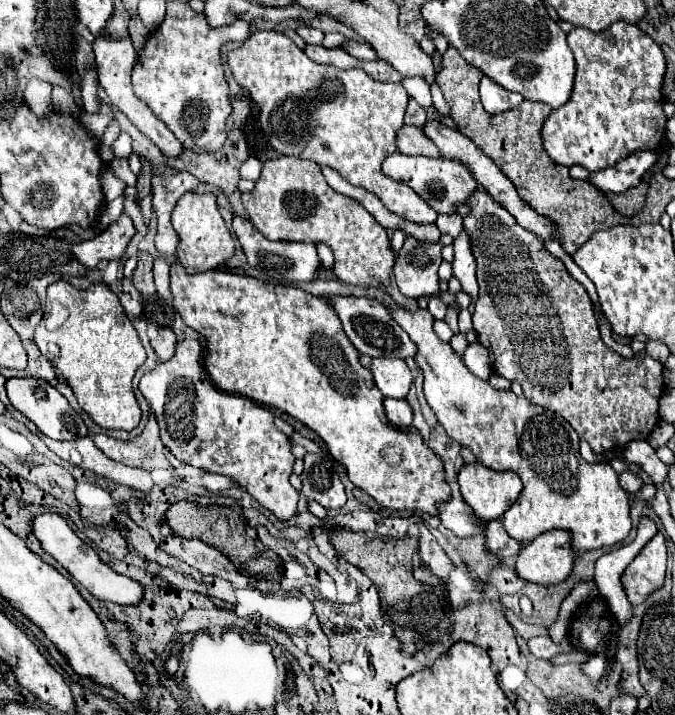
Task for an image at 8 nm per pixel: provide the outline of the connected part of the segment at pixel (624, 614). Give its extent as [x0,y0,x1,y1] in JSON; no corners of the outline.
[595,517,659,625]

